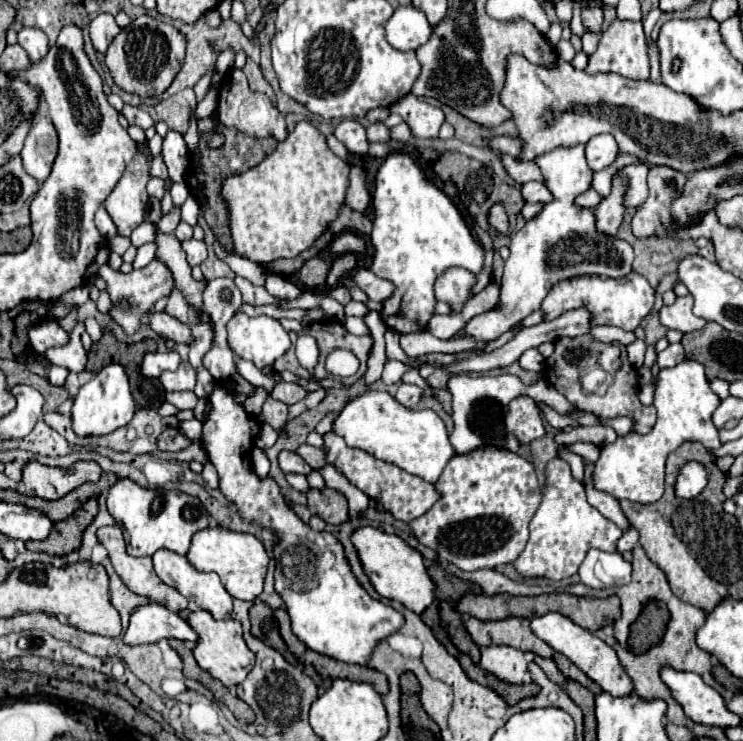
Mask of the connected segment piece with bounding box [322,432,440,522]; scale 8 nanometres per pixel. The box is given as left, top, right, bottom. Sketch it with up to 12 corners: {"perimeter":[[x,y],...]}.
{"perimeter":[[324,438],[326,460],[394,518],[410,522],[440,498],[434,484]]}

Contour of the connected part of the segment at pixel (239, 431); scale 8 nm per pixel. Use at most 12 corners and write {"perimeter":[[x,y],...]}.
{"perimeter":[[224,384],[202,446],[240,518],[274,530],[276,592],[314,652],[366,666],[404,624],[344,546],[286,506]]}

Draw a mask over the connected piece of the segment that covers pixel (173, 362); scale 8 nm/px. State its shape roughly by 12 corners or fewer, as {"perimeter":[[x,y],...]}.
{"perimeter":[[150,352],[144,356],[144,376],[158,378],[166,370],[176,370],[180,356]]}

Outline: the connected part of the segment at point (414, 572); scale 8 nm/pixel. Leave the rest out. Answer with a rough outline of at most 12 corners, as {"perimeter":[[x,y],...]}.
{"perimeter":[[366,526],[352,534],[380,596],[416,614],[436,584],[420,552]]}

